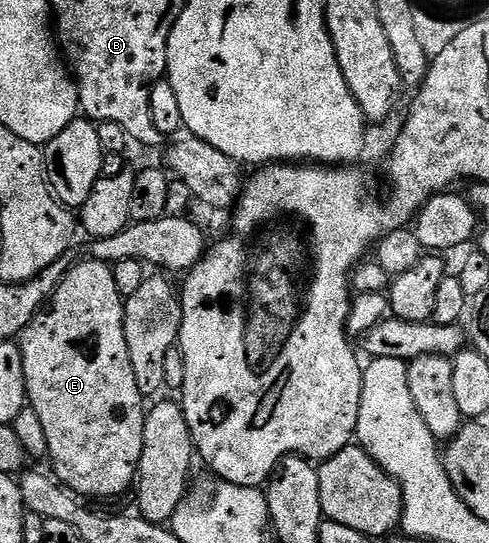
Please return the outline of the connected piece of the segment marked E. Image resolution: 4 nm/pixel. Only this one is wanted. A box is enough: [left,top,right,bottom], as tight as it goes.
[20,258,148,501]

